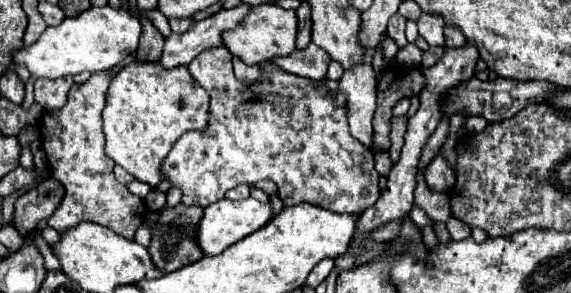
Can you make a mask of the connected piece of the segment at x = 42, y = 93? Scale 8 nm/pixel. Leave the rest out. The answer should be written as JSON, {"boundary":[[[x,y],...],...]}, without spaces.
{"boundary":[[[71,77],[63,79],[37,79],[35,81],[35,101],[43,109],[59,109],[67,103],[67,93],[73,85]]]}

